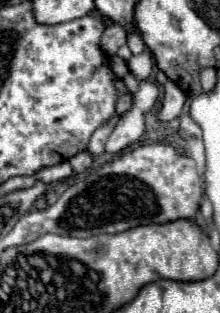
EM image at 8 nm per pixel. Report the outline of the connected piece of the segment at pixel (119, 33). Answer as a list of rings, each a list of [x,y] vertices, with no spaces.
[[[116,23],[108,25],[106,31],[104,31],[104,35],[102,35],[102,49],[104,49],[104,53],[116,55],[116,51],[122,45],[126,45],[126,37],[128,37],[128,27],[116,25]]]

